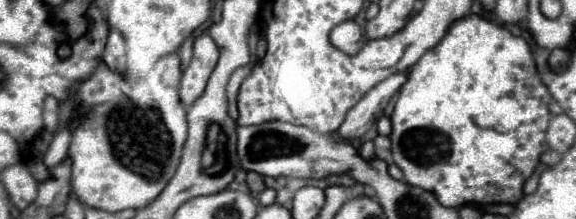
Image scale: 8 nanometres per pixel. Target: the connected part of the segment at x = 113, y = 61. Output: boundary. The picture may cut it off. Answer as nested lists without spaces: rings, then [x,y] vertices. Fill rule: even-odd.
[[[109,29],[109,35],[105,39],[105,49],[103,49],[103,61],[115,69],[115,71],[125,71],[125,41],[123,35],[115,29]]]

